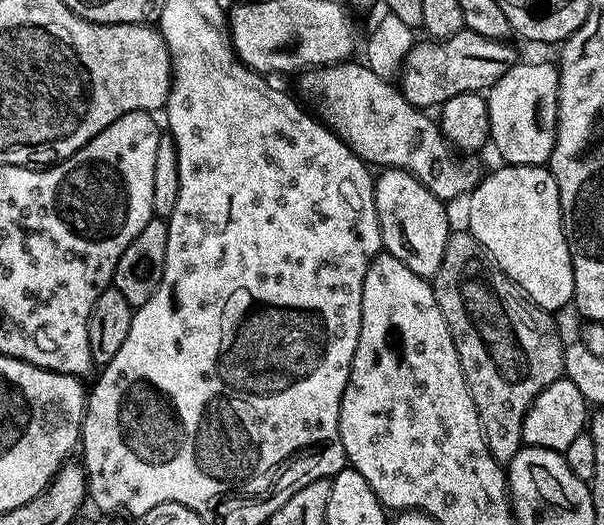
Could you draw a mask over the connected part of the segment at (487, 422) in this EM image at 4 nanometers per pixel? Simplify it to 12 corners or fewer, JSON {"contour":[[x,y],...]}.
{"contour":[[467,231],[430,284],[494,459],[564,377],[539,309]]}

